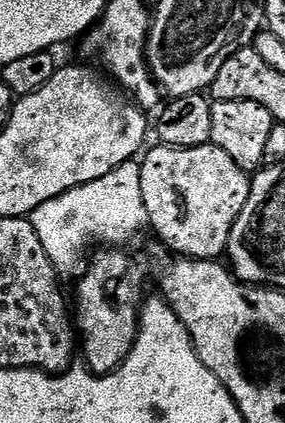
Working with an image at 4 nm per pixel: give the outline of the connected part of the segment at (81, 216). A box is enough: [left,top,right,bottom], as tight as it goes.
[30,160,148,275]

